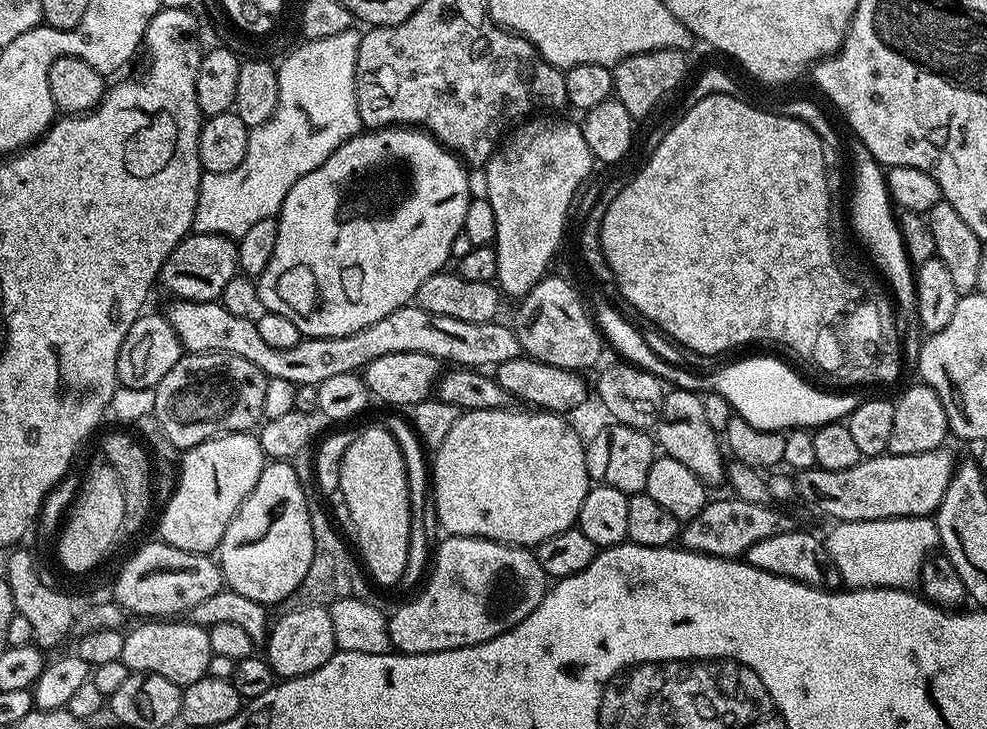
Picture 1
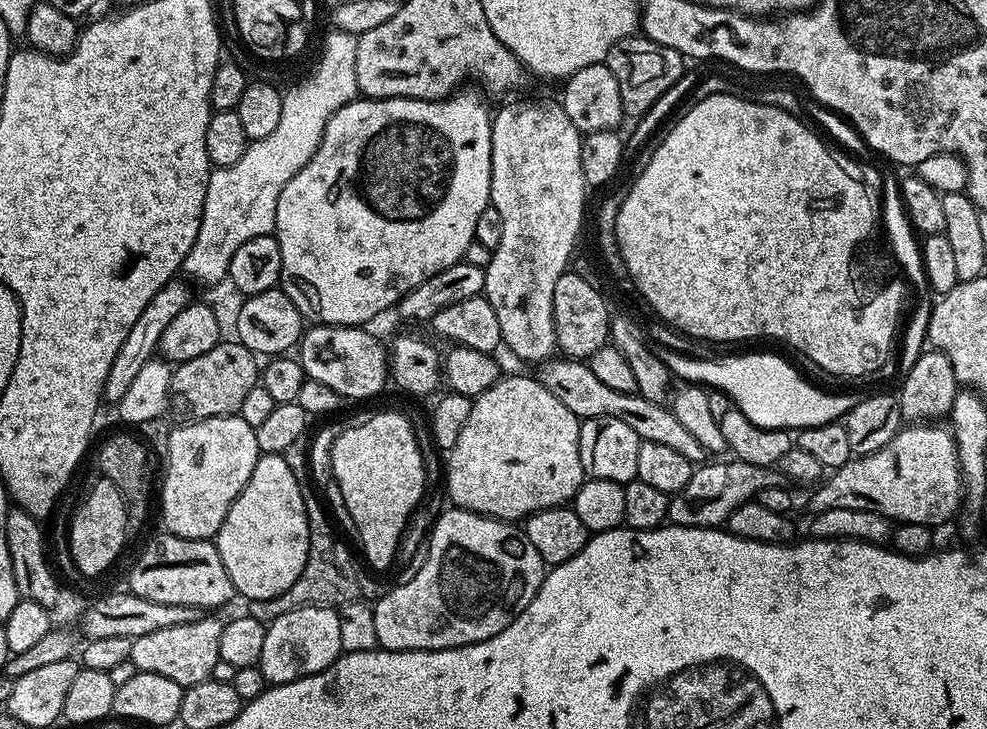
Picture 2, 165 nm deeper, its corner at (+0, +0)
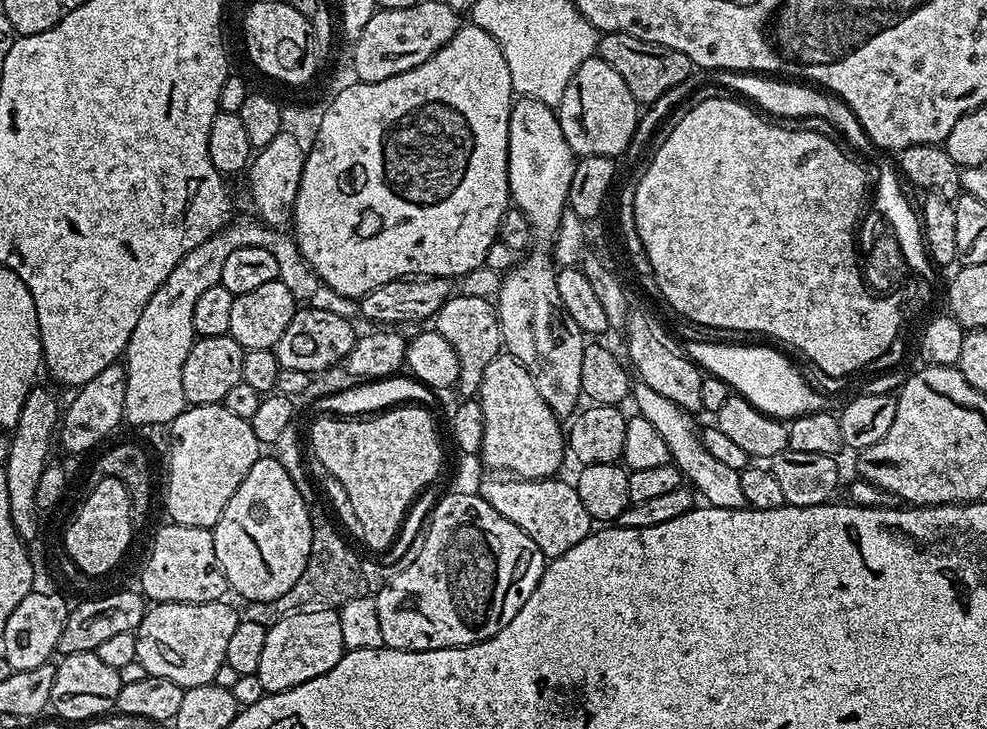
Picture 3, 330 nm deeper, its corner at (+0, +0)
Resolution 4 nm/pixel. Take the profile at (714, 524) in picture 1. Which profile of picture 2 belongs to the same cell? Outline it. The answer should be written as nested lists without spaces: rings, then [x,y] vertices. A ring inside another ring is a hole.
[[[904,426],[899,432],[882,446],[882,450],[874,450],[865,456],[857,456],[848,460],[840,468],[835,469],[815,489],[816,492],[808,500],[808,508],[812,514],[828,510],[860,510],[874,511],[887,517],[889,521],[903,524],[924,524],[937,526],[944,524],[959,508],[962,508],[964,480],[960,476],[960,463],[956,440],[947,427]]]

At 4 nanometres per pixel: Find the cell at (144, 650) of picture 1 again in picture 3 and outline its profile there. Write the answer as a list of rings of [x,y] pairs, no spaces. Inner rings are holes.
[[[224,600],[214,602],[198,602],[187,604],[186,602],[174,602],[173,604],[153,603],[147,609],[142,622],[136,628],[138,638],[138,654],[136,660],[142,662],[142,666],[149,676],[158,678],[170,678],[180,688],[193,688],[203,684],[213,683],[218,674],[218,666],[222,666],[226,658],[226,646],[234,630],[240,625],[241,617]]]

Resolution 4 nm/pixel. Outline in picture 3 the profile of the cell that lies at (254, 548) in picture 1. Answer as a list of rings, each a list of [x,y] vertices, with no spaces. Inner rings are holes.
[[[264,454],[250,466],[250,474],[242,478],[242,486],[234,490],[234,498],[226,502],[226,510],[222,510],[222,518],[218,518],[216,527],[212,529],[214,538],[214,554],[218,554],[218,562],[228,579],[229,589],[241,596],[241,601],[273,600],[282,598],[298,578],[302,578],[302,570],[306,570],[306,562],[310,558],[310,542],[312,541],[312,523],[308,513],[308,504],[302,502],[302,494],[298,494],[298,486],[290,479],[290,474],[282,470],[275,455]]]

